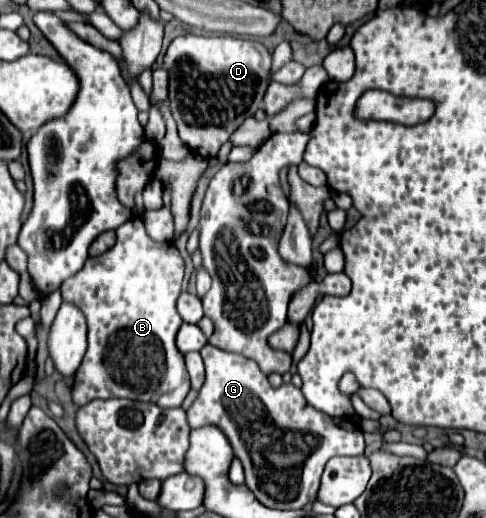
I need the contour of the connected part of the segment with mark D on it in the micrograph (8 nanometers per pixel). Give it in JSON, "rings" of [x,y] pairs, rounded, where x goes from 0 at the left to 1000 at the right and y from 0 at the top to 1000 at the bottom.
{"rings":[[[377,68],[377,71],[368,71],[368,75],[356,75],[352,87],[348,87],[348,95],[344,95],[344,102],[340,102],[335,125],[340,125],[344,141],[348,141],[348,207],[352,207],[352,218],[356,218],[360,234],[364,234],[364,249],[368,249],[372,272],[377,272],[381,280],[389,280],[389,288],[397,288],[397,292],[409,295],[414,303],[438,307],[438,303],[447,299],[451,284],[479,261],[479,253],[488,253],[492,241],[496,241],[508,226],[521,226],[525,214],[533,210],[537,187],[541,187],[545,176],[549,176],[549,153],[558,153],[558,122],[562,122],[562,114],[558,114],[558,102],[549,98],[549,91],[545,91],[541,83],[516,79],[516,75],[492,75],[492,71],[471,71],[471,68],[463,68],[463,71],[442,71],[442,68],[434,68],[434,71]]]}

